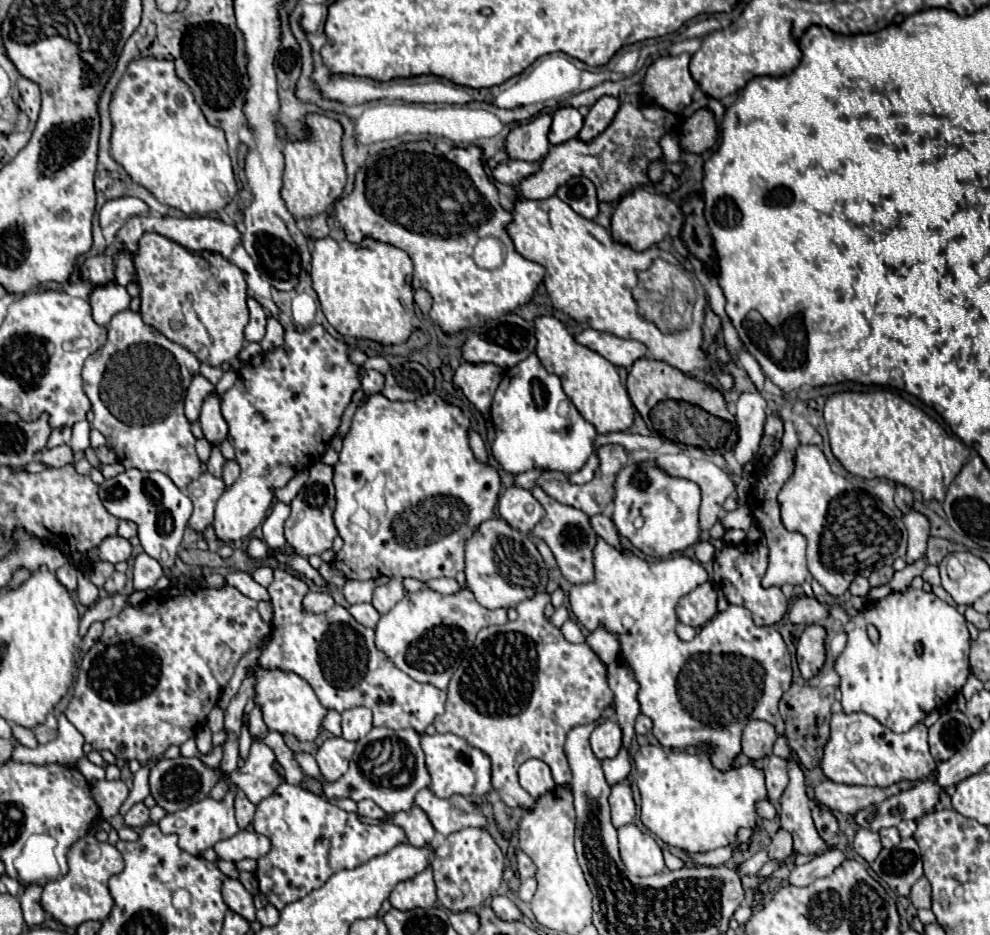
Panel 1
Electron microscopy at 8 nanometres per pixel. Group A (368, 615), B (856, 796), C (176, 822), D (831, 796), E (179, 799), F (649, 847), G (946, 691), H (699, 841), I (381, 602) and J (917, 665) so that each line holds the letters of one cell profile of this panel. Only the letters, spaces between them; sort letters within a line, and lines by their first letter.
A
B D
C
E
F
G J
H
I

